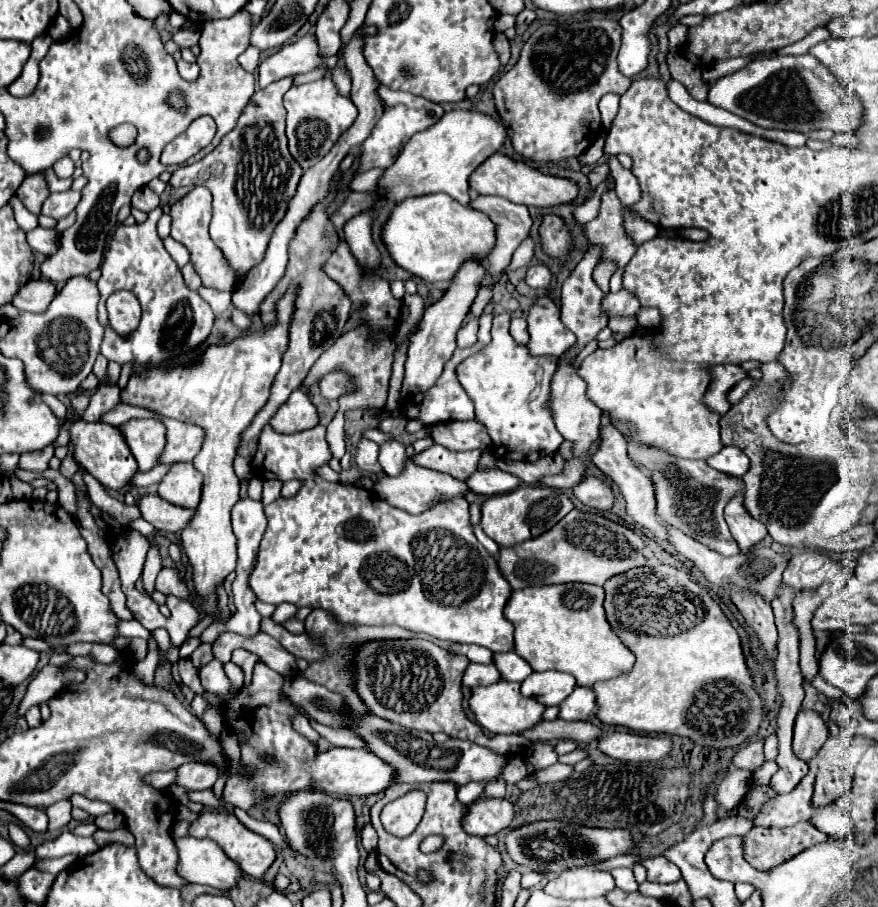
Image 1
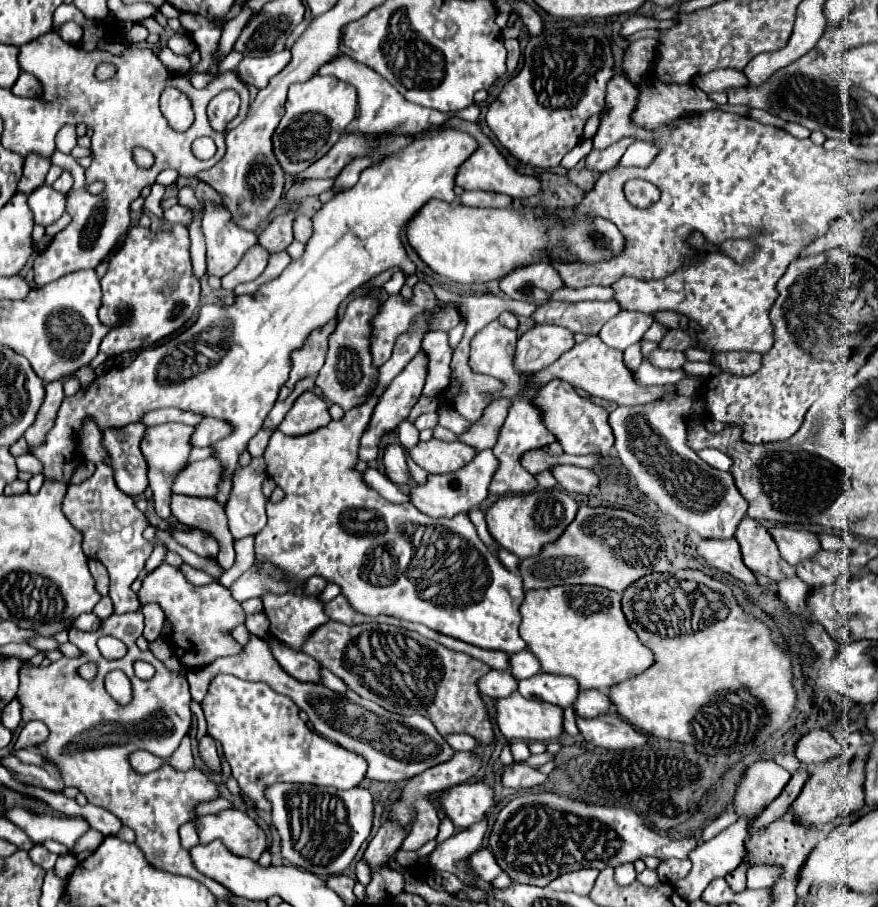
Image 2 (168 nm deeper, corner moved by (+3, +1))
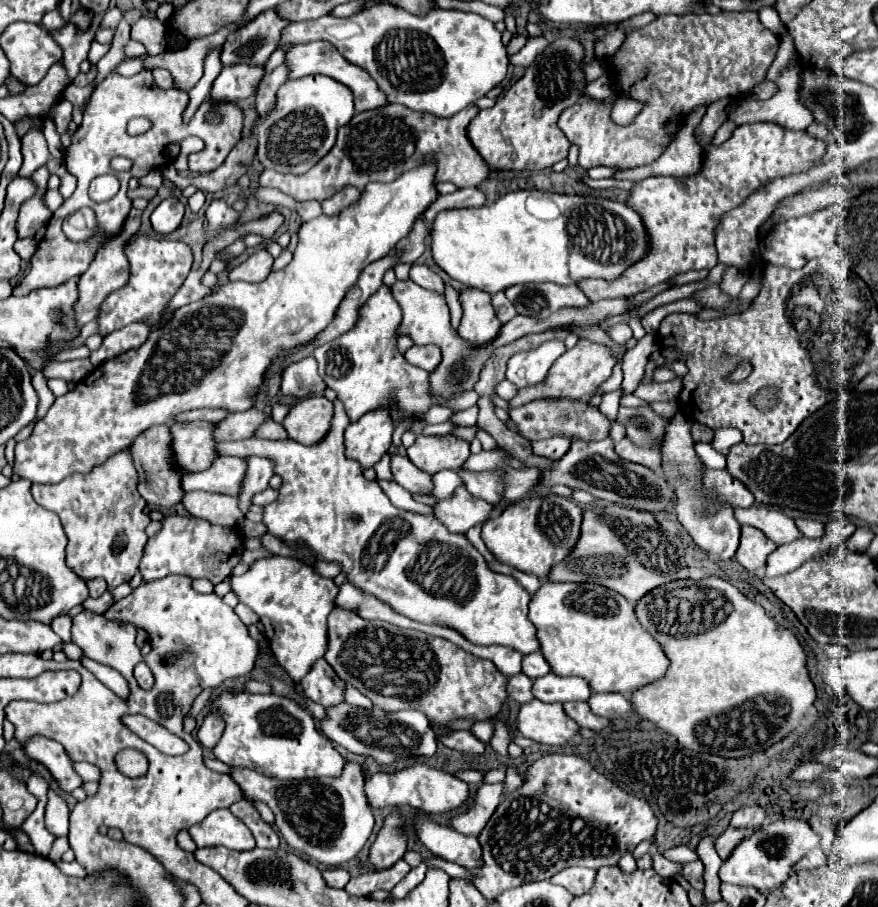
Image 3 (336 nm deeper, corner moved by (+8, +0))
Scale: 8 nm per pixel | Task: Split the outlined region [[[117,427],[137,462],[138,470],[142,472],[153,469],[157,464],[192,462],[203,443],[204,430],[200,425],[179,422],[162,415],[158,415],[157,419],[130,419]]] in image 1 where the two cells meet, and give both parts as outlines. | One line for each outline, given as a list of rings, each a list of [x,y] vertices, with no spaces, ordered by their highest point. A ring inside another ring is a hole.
[[[158,415],[158,419],[166,427],[166,442],[157,464],[192,462],[203,443],[204,430],[200,425],[179,422],[162,415]]]
[[[158,418],[130,419],[117,427],[137,462],[138,470],[153,469],[166,442],[164,424]]]

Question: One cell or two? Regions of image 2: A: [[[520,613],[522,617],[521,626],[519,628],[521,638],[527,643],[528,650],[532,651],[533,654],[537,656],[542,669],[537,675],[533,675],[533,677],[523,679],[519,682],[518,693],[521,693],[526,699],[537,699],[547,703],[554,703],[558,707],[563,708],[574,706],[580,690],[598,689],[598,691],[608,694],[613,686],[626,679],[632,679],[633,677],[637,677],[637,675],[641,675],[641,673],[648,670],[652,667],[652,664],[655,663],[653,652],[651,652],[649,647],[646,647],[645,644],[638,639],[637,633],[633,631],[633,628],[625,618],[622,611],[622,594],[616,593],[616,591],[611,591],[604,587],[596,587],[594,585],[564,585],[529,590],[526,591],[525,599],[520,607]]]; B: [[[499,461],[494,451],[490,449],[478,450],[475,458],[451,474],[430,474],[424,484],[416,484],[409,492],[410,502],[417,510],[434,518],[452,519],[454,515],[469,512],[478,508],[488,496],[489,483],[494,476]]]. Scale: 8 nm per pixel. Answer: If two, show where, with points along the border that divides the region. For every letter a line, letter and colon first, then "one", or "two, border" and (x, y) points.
A: two, border (541, 670), (572, 676), (580, 689)
B: one

